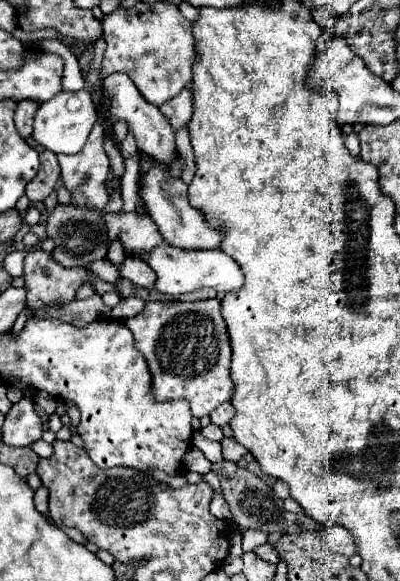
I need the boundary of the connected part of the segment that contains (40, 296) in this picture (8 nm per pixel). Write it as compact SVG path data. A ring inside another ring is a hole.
M29 251L25 257L25 289L27 289L27 307L29 309L37 309L37 307L51 307L51 305L65 305L71 303L75 299L77 289L83 283L91 283L95 292L99 295L107 293L107 291L115 291L115 285L107 283L103 279L99 279L97 275L93 275L87 267L63 267L59 265L49 253L45 251Z

